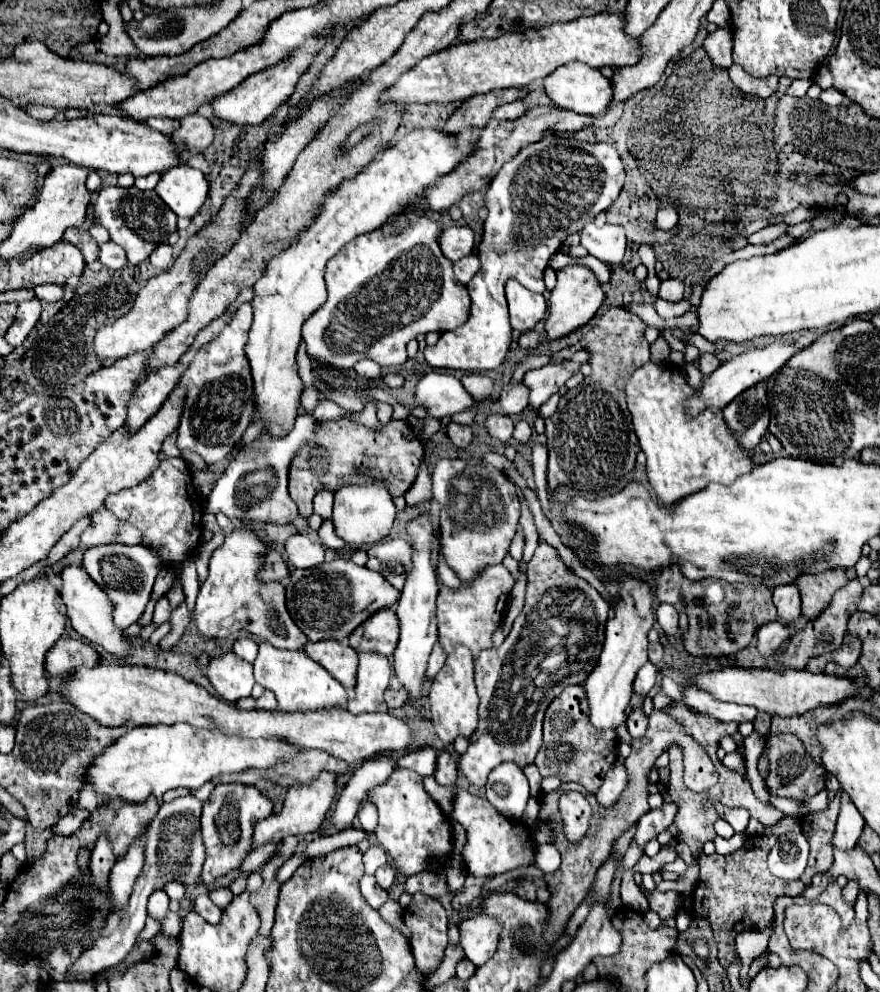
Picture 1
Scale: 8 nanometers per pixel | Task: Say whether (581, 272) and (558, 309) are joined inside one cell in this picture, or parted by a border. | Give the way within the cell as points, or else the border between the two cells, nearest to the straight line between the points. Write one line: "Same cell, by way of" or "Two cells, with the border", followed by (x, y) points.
Same cell, by way of (568, 291)

